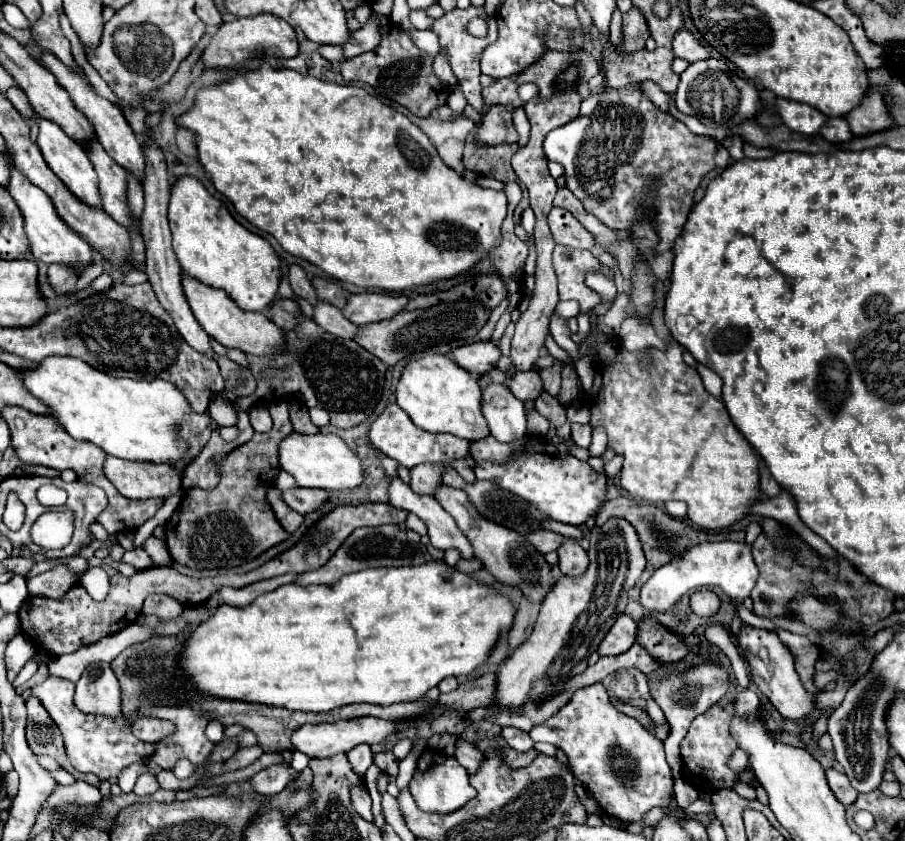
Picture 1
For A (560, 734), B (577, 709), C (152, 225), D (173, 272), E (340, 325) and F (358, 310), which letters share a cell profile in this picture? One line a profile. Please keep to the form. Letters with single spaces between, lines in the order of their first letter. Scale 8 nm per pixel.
A B
C D
E
F

